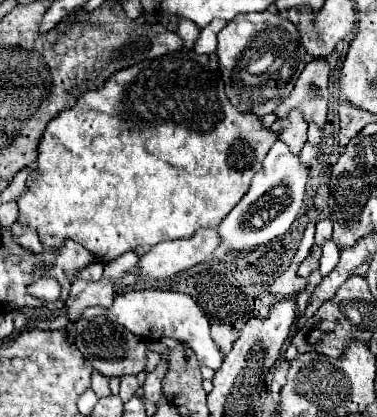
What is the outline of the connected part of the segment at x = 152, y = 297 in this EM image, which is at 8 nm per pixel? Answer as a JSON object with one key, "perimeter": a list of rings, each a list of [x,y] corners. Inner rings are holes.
{"perimeter":[[[139,289],[139,291],[127,291],[115,297],[113,307],[107,311],[107,317],[123,327],[127,327],[131,333],[143,339],[163,339],[163,337],[175,337],[181,341],[187,341],[187,345],[195,351],[195,357],[201,365],[207,365],[211,369],[219,369],[221,365],[221,353],[215,347],[211,335],[209,335],[209,321],[203,315],[201,307],[185,293],[181,291],[161,291],[161,289]]]}

